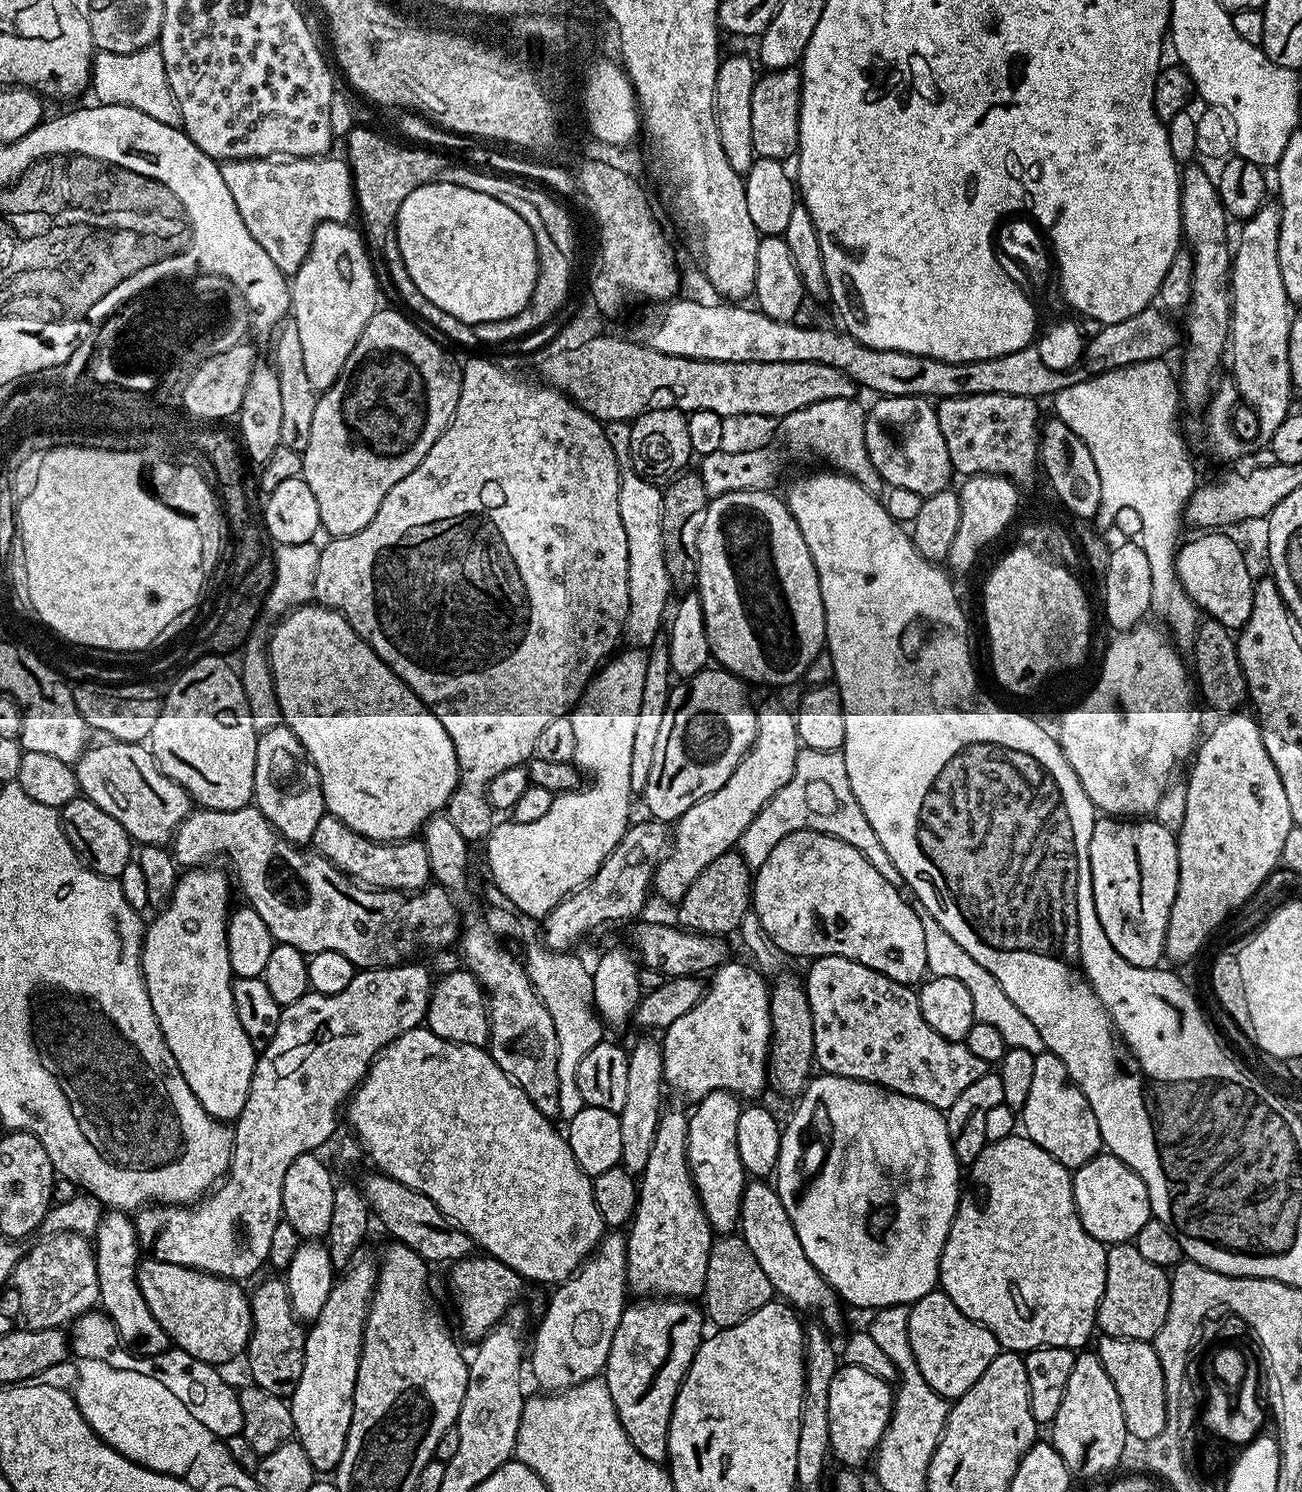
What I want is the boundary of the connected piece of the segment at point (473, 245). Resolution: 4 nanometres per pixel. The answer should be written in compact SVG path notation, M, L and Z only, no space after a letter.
M443 178L413 189L396 212L394 244L408 271L410 284L418 286L430 302L467 326L481 326L495 320L517 316L530 302L536 279L541 274L538 250L530 226L506 202L478 194L465 184L451 184Z

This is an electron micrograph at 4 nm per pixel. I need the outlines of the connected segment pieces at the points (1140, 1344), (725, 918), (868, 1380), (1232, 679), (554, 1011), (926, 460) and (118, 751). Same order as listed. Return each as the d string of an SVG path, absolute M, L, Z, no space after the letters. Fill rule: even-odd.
M1101 1335L1099 1339L1095 1341L1094 1351L1102 1366L1106 1366L1106 1374L1110 1374L1114 1390L1118 1390L1118 1402L1122 1402L1122 1418L1126 1418L1129 1437L1133 1441L1153 1440L1162 1431L1162 1426L1166 1426L1166 1378L1162 1378L1162 1362L1158 1362L1154 1346L1147 1340L1127 1340L1117 1336Z
M733 850L714 858L698 878L686 890L686 894L678 901L680 908L675 919L679 927L690 932L705 932L707 936L727 937L728 932L735 933L739 929L744 916L749 915L752 906L753 869L739 851Z
M841 1363L834 1374L834 1382L830 1382L830 1442L832 1443L831 1455L841 1460L841 1465L849 1469L859 1469L859 1464L869 1463L870 1457L880 1447L880 1440L888 1429L888 1423L892 1421L894 1411L894 1388L891 1383L867 1370L862 1366L850 1366Z
M1211 618L1201 619L1196 627L1196 636L1190 645L1190 668L1194 673L1194 684L1198 689L1198 696L1205 700L1216 714L1231 714L1243 709L1246 704L1248 687L1246 678L1242 674L1242 666L1238 662L1236 636L1234 632Z
M487 885L484 896L487 902L504 914L514 917L516 926L508 931L509 937L517 939L522 944L524 968L531 980L536 993L542 998L543 1005L550 1011L554 1019L554 1026L558 1034L558 1106L559 1117L569 1122L586 1106L582 1092L577 1084L577 1068L582 1058L603 1041L603 1023L593 1005L593 978L589 965L585 965L575 953L571 951L560 952L550 950L543 940L543 927L539 919L525 912L517 912L516 907L506 894L502 893L496 885Z
M882 396L875 402L877 404L872 409L869 407L864 417L864 433L868 453L880 479L885 485L912 490L922 497L945 491L951 485L948 483L954 479L954 473L946 442L942 438L942 430L938 430L933 401L922 396Z
M113 739L106 746L93 743L77 758L74 767L76 781L80 787L79 795L94 802L94 806L102 806L102 810L106 810L110 818L118 818L118 822L122 822L122 826L137 845L167 845L172 835L176 833L177 826L188 817L190 797L187 790L178 786L178 782L166 778L166 774L162 774L158 762L143 743L131 744Z

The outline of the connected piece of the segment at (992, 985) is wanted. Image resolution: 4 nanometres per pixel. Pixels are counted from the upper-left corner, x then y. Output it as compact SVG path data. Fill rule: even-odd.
M917 903L915 909L918 914L918 922L922 922L922 934L926 934L928 972L932 976L958 978L958 982L962 982L962 986L966 986L966 990L970 990L970 998L974 1002L974 1014L977 1020L990 1022L990 1026L994 1026L1001 1032L1002 1038L1007 1042L1009 1048L1021 1048L1037 1054L1045 1051L1042 1034L1038 1034L1038 1026L1034 1026L1034 1022L1030 1022L1030 1018L1026 1018L1026 1014L1022 1014L1022 1010L1018 1010L1018 1006L1014 1006L1014 1002L1010 1002L1010 998L1006 998L1006 990L1002 990L1002 986L996 981L994 974L990 974L990 970L986 970L986 966L978 966L978 962L974 962L974 958L970 958L970 954L966 954L966 950L962 950L962 946L958 946L958 942L954 942L954 938L950 938L950 934L946 934L946 930L942 930L942 926L932 917L930 910L926 910L926 906Z

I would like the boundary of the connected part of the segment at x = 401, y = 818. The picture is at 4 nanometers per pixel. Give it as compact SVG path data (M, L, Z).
M309 602L279 617L275 623L276 629L273 630L272 637L266 640L266 651L268 667L272 669L272 681L280 703L280 714L283 723L291 728L293 734L298 738L298 742L302 742L302 746L306 746L306 750L318 770L327 815L338 818L346 826L350 826L350 830L371 840L395 842L413 839L433 816L443 813L447 809L448 799L452 797L452 792L460 777L458 758L450 734L446 734L442 722L438 722L436 715L429 708L425 708L421 700L389 670L386 662L382 662L382 658L378 658L375 650L354 631L348 619L340 612L335 612L333 608L325 608L316 602Z

